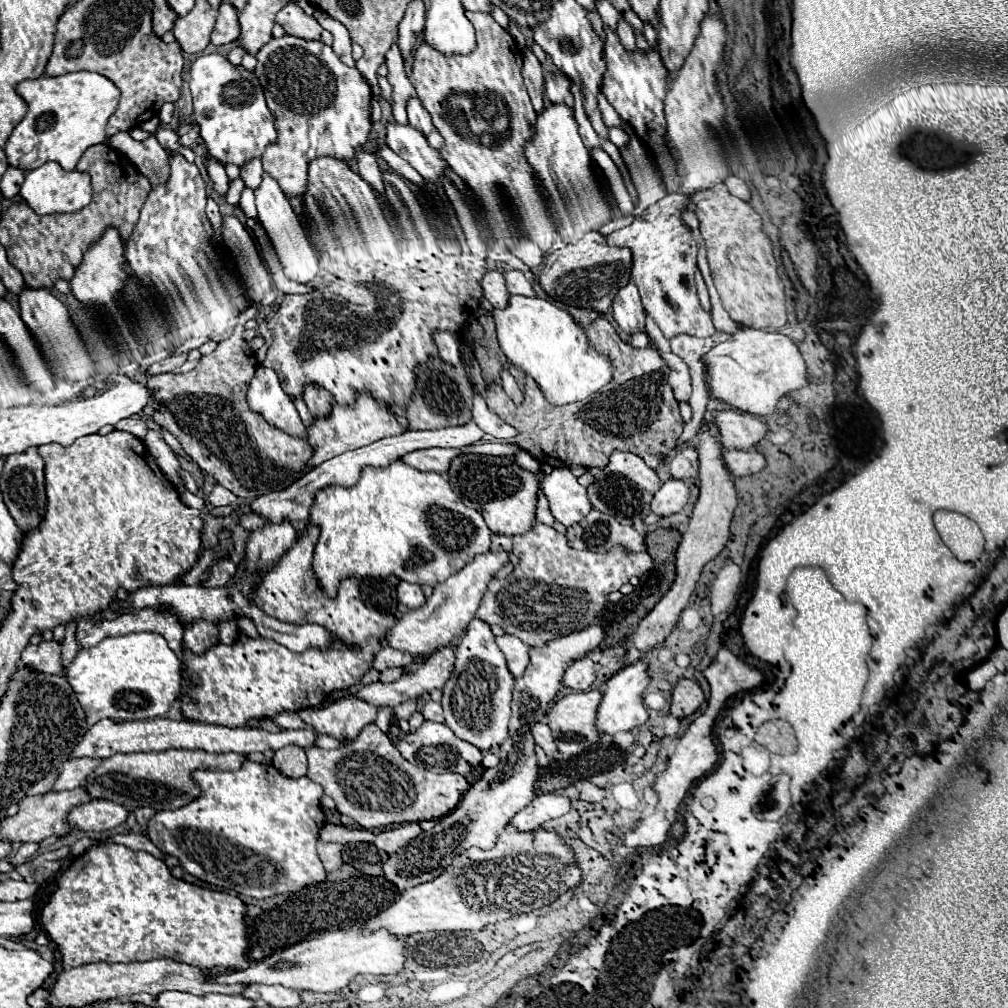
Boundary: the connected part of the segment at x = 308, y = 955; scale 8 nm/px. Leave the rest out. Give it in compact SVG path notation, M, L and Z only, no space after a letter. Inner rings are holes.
M360 926L350 930L334 930L324 932L320 938L304 940L302 944L294 944L276 952L274 956L256 962L254 966L212 978L210 982L220 984L280 984L294 990L312 990L312 992L338 992L346 988L358 974L372 976L394 976L404 970L404 962L408 960L404 938L386 932L384 928L364 934Z

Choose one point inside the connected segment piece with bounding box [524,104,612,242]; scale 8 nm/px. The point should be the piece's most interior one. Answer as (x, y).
(562, 163)

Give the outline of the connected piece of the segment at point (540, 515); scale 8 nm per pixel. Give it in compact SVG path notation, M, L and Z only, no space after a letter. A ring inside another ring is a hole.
M540 494L538 496L538 510L536 510L536 518L538 518L538 522L542 522L542 524L548 524L548 526L552 526L556 520L554 520L554 516L552 516L552 512L550 512L550 508L548 508L548 500L546 500L546 496L544 494Z

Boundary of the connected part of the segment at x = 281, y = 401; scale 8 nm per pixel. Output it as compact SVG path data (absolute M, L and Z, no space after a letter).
M258 366L256 374L248 388L248 404L254 412L258 412L268 424L276 426L278 430L306 438L306 426L302 424L292 398L282 390L278 376L272 368Z

